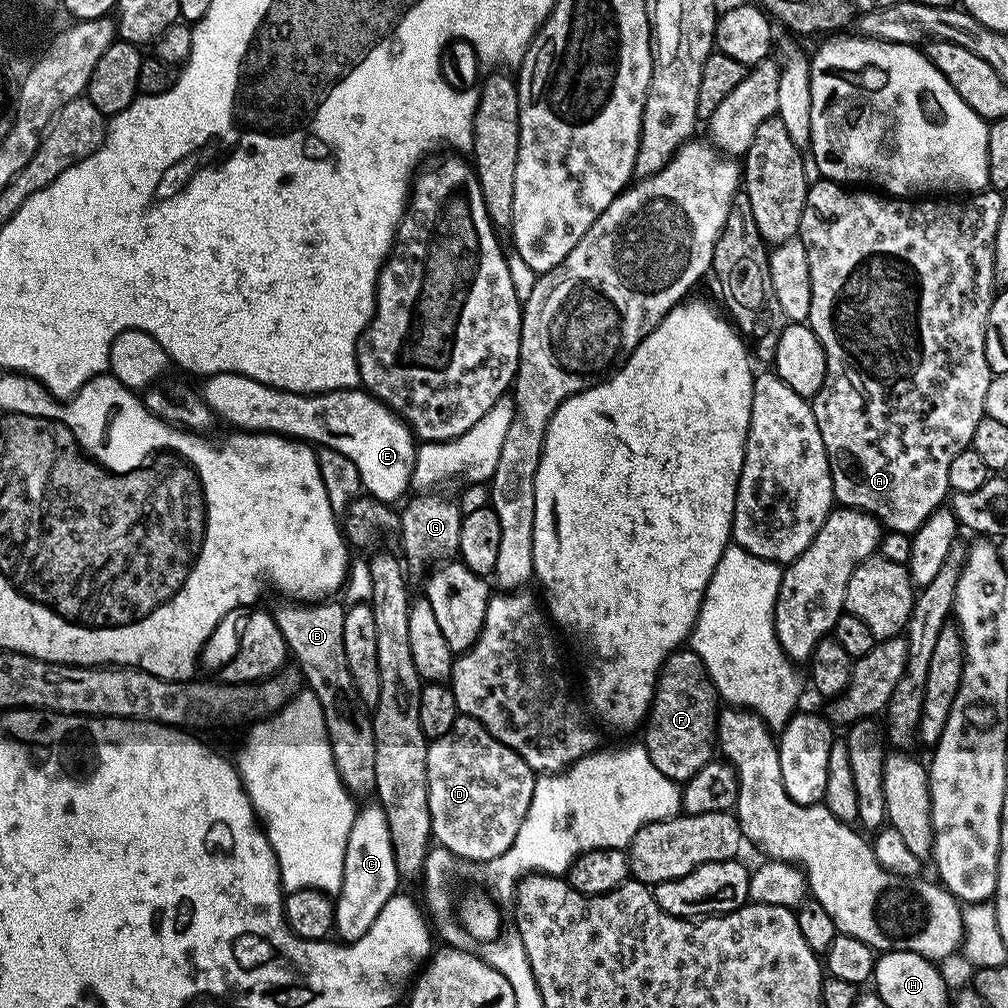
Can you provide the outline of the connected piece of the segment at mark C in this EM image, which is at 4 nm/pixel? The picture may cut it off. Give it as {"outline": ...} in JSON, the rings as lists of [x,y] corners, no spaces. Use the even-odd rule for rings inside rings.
{"outline":[[[368,802],[356,813],[354,822],[346,838],[346,858],[342,886],[335,897],[336,923],[335,935],[341,941],[351,942],[362,938],[370,926],[374,926],[374,918],[382,914],[382,906],[397,895],[402,881],[398,874],[398,866],[394,862],[394,846],[390,838],[390,822],[386,822],[386,814],[378,802]]]}

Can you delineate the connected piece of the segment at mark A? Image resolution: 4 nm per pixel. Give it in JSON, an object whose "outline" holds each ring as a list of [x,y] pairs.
{"outline":[[[816,178],[809,183],[806,206],[802,210],[798,238],[805,244],[809,259],[810,308],[806,321],[822,342],[828,376],[824,388],[811,401],[818,422],[818,434],[826,446],[832,471],[832,494],[837,505],[868,512],[890,532],[917,532],[930,514],[949,499],[950,462],[970,447],[974,430],[985,415],[986,394],[994,373],[986,362],[986,318],[998,285],[994,274],[994,234],[1005,197],[995,190],[971,193],[970,198],[893,198],[872,190],[849,190],[835,180]]]}

